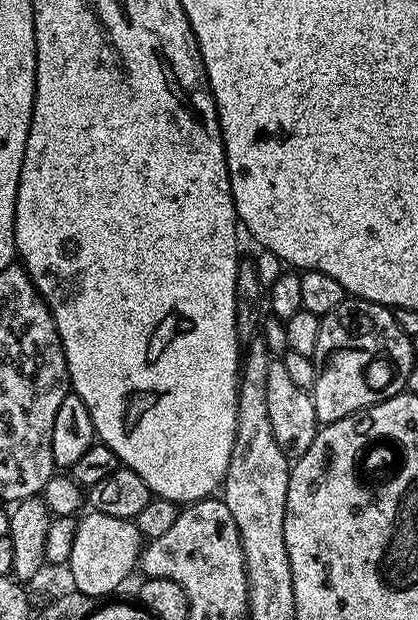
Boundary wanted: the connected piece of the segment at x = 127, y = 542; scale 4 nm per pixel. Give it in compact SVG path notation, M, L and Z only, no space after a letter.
M94 510L88 511L87 517L82 517L82 520L79 523L79 530L75 535L73 540L73 550L71 551L71 558L69 561L69 569L71 568L71 580L73 583L74 591L84 592L85 594L89 594L90 596L94 596L96 598L102 598L102 596L107 596L110 592L115 592L119 587L123 584L123 579L126 578L127 575L130 574L131 571L136 571L137 565L141 560L141 553L145 548L145 537L142 532L139 531L139 527L135 525L131 520L122 520L121 518L113 518L109 514L101 514L100 512L96 512Z

